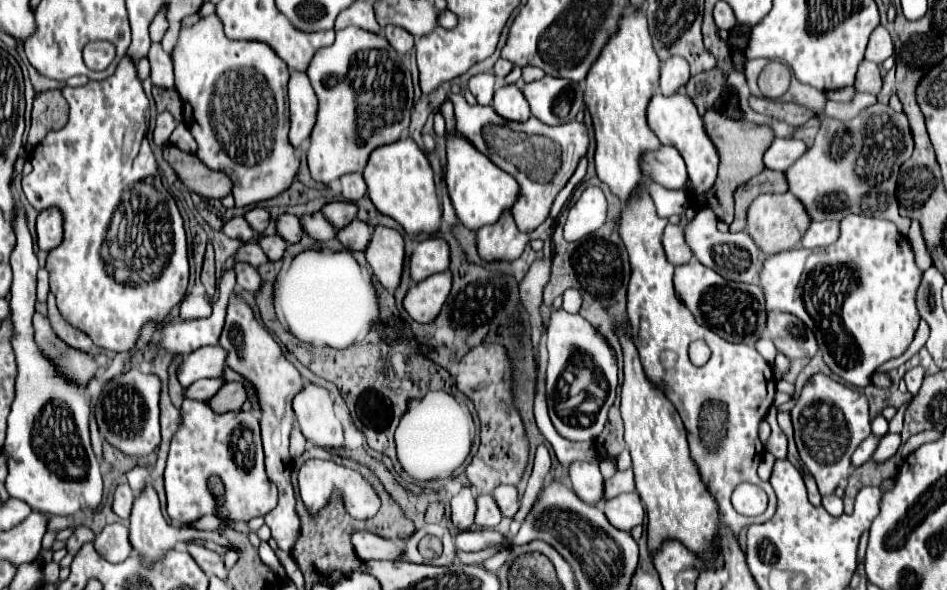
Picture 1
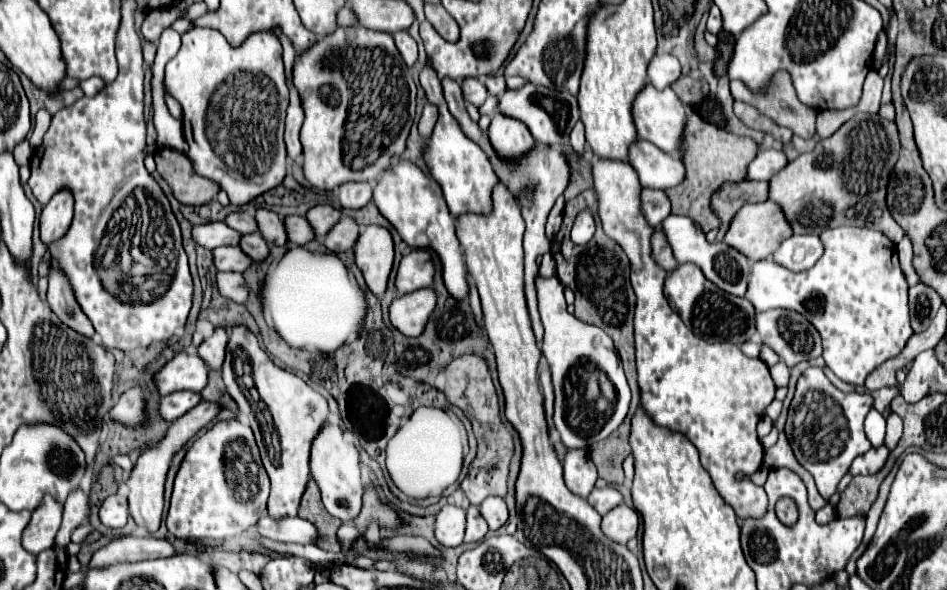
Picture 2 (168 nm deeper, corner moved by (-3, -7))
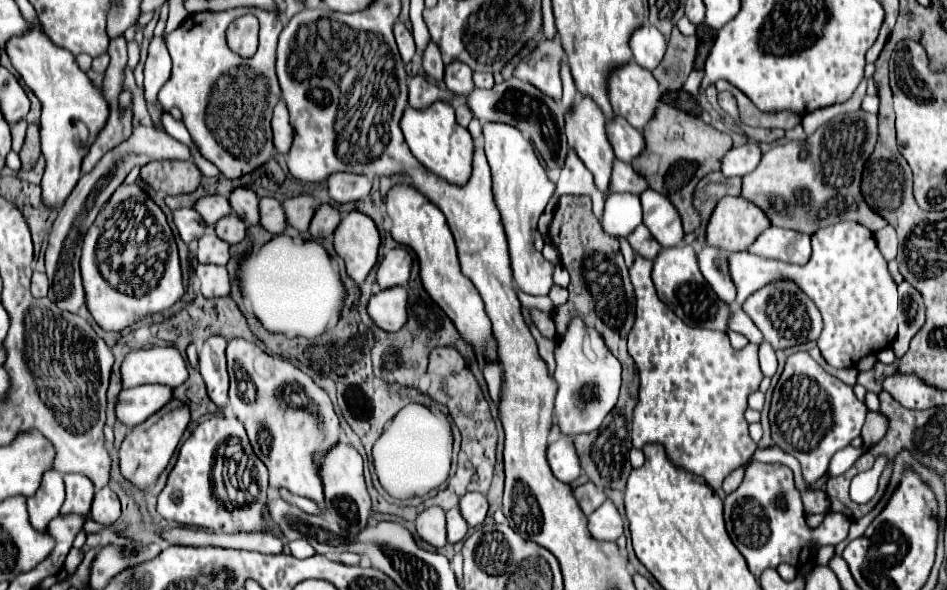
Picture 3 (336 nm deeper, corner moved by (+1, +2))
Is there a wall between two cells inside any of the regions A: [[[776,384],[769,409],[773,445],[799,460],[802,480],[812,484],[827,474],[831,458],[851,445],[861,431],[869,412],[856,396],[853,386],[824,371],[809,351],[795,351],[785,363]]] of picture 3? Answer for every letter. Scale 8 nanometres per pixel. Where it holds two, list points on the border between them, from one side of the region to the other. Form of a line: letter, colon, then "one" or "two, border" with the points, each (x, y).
A: one

